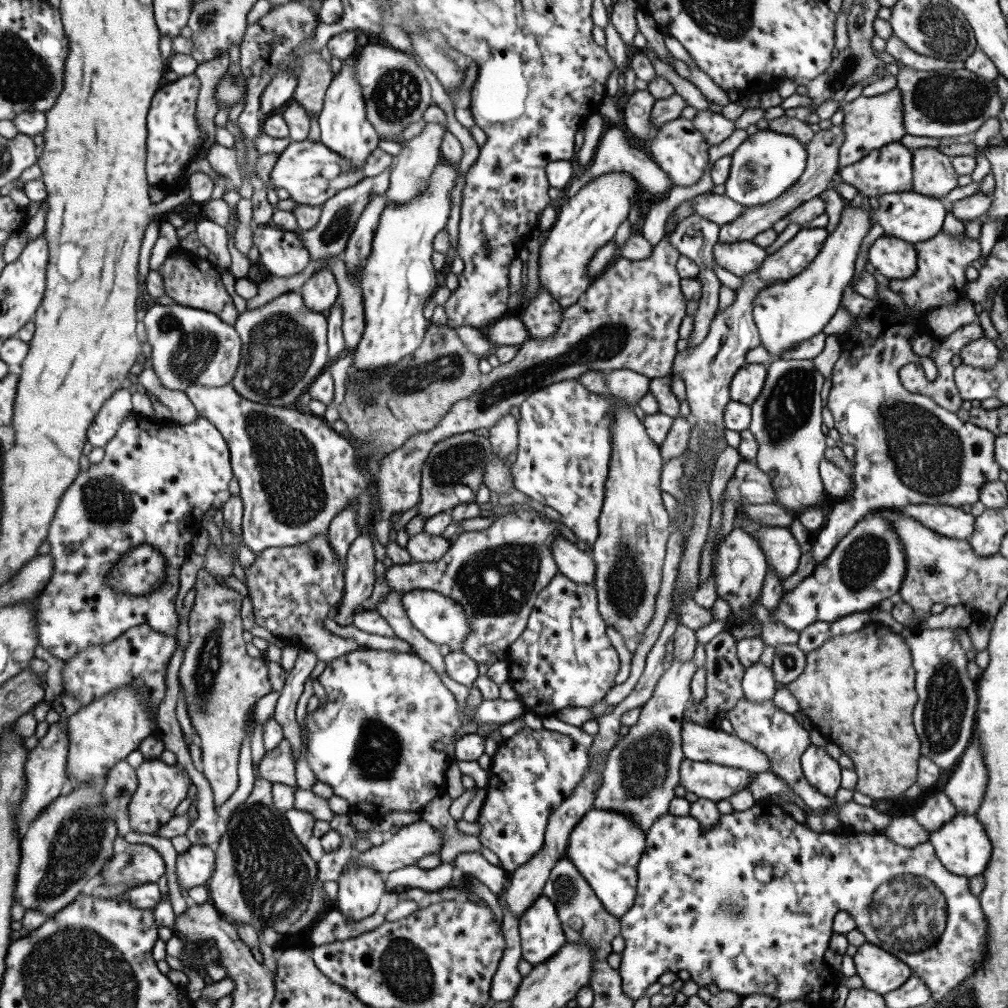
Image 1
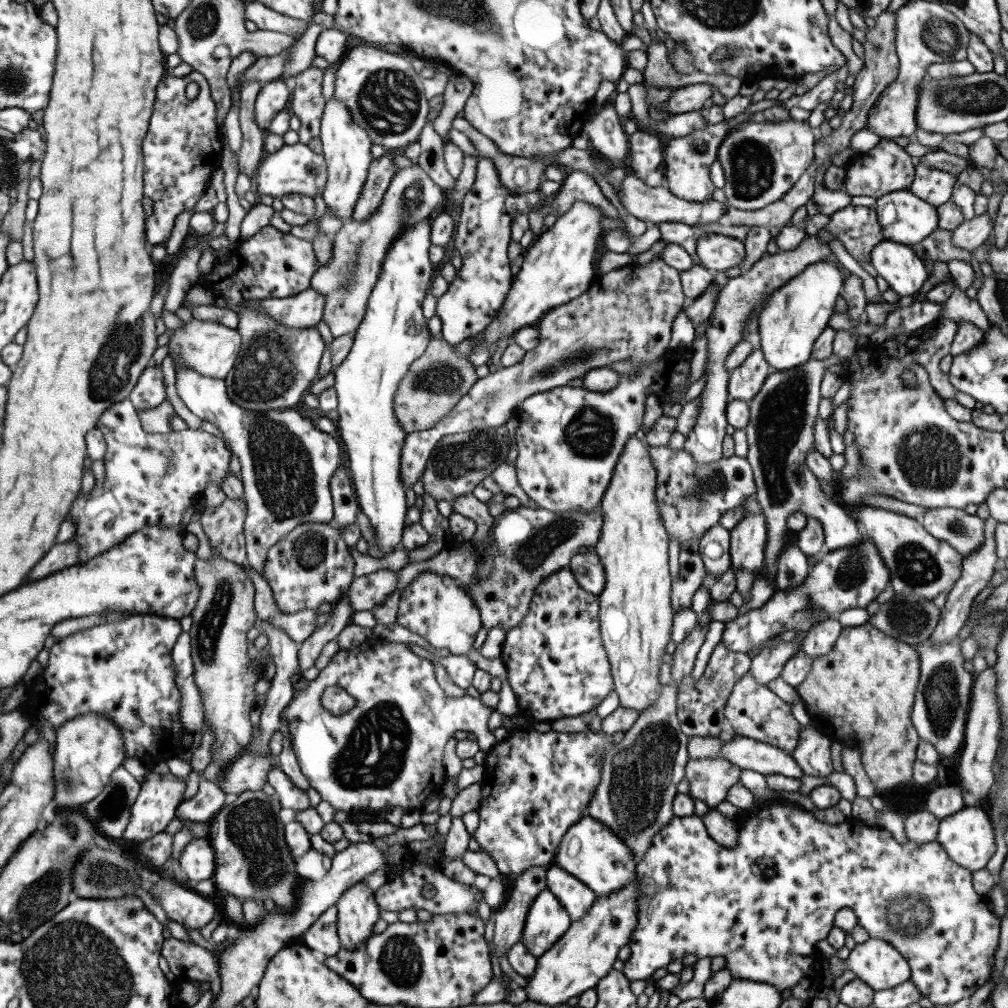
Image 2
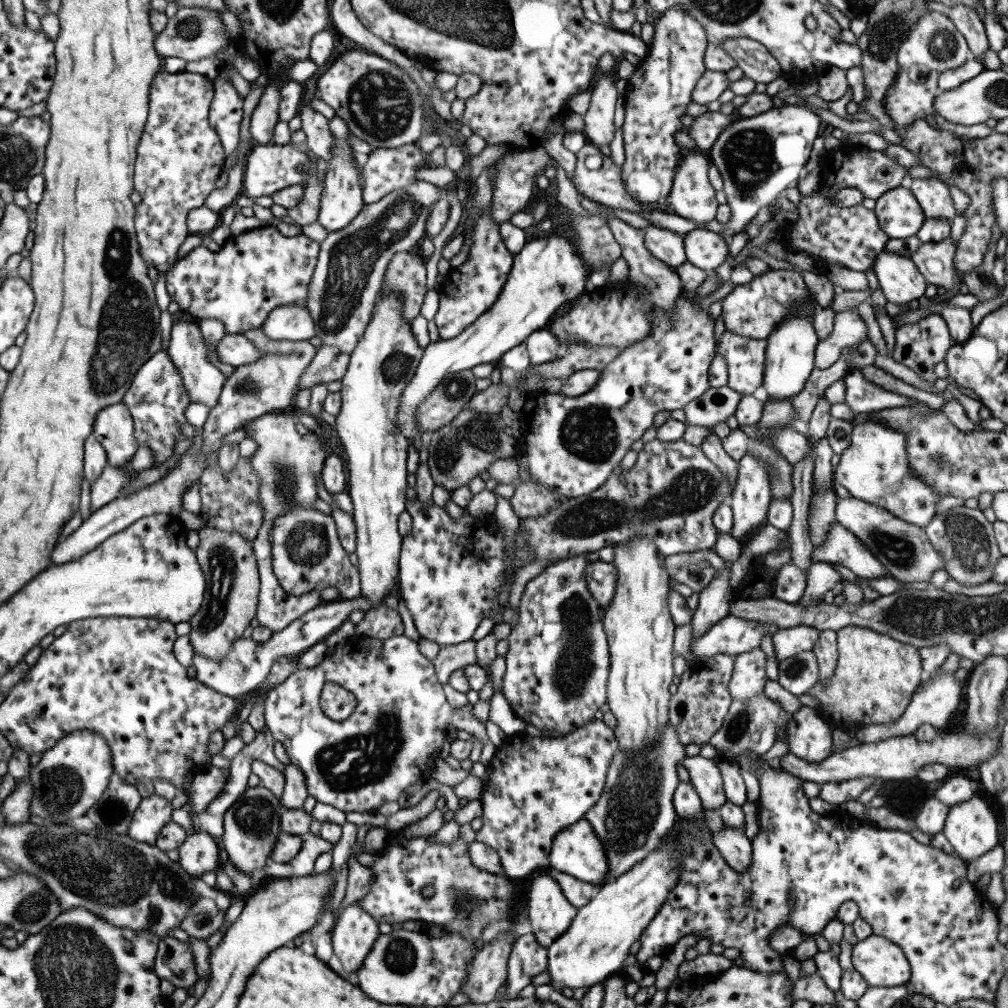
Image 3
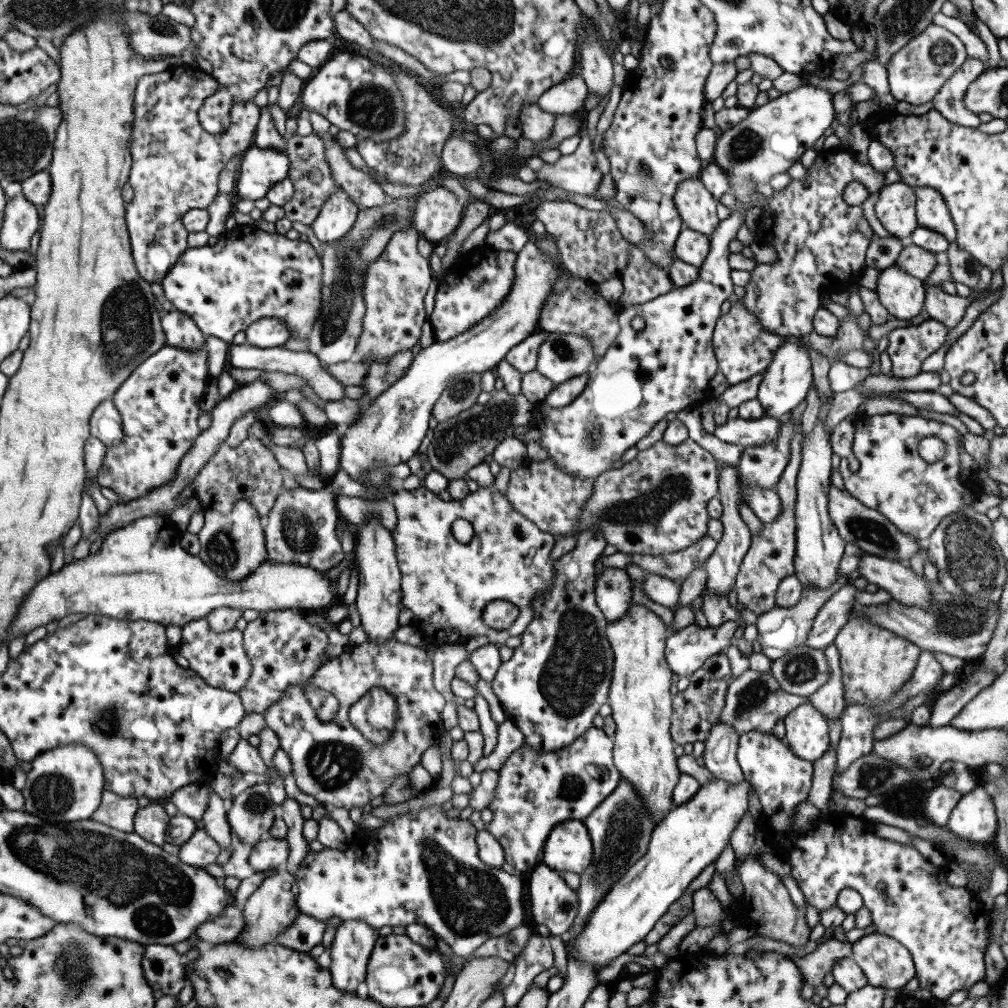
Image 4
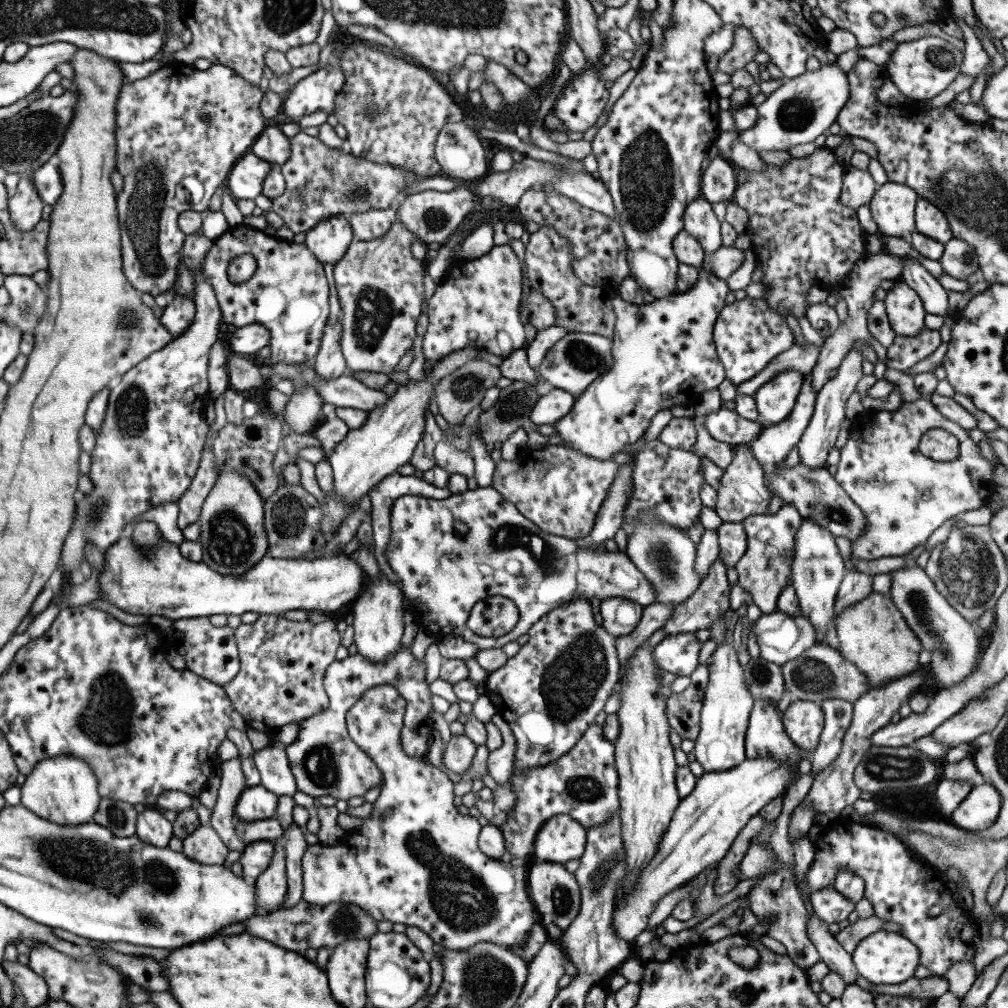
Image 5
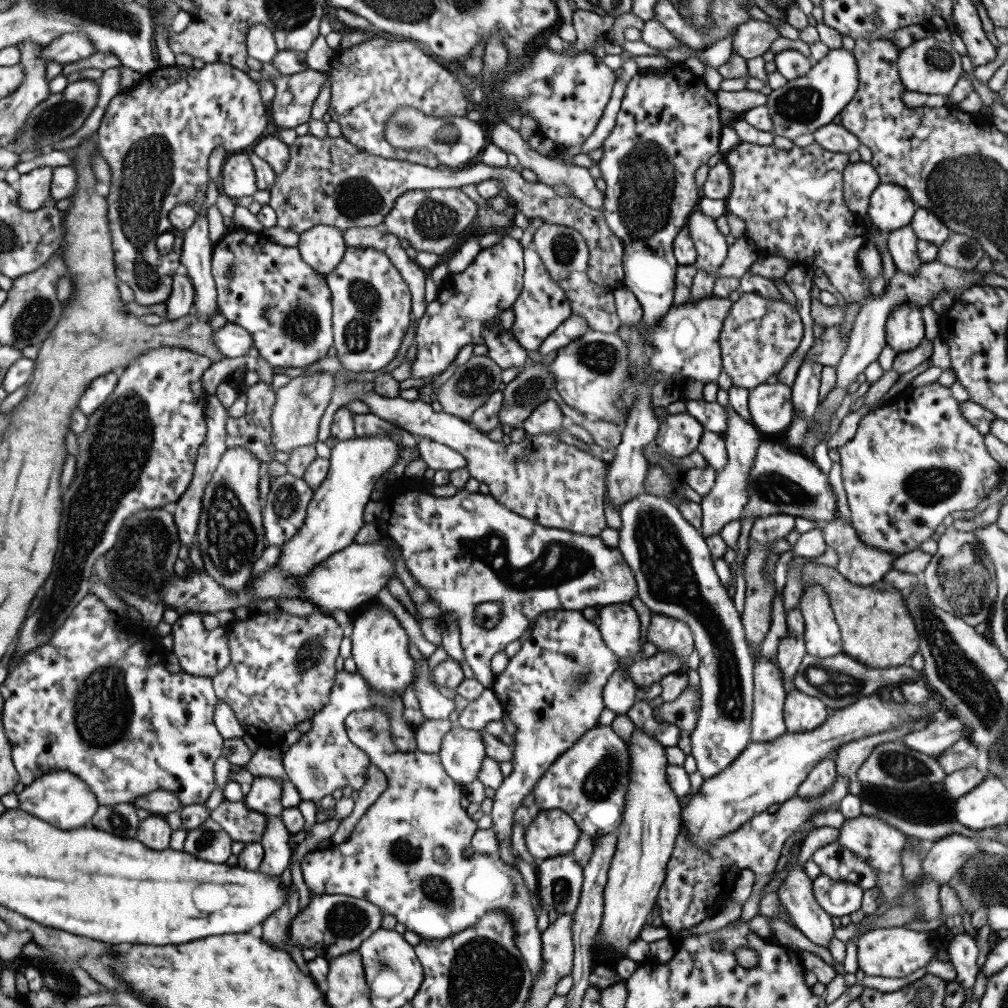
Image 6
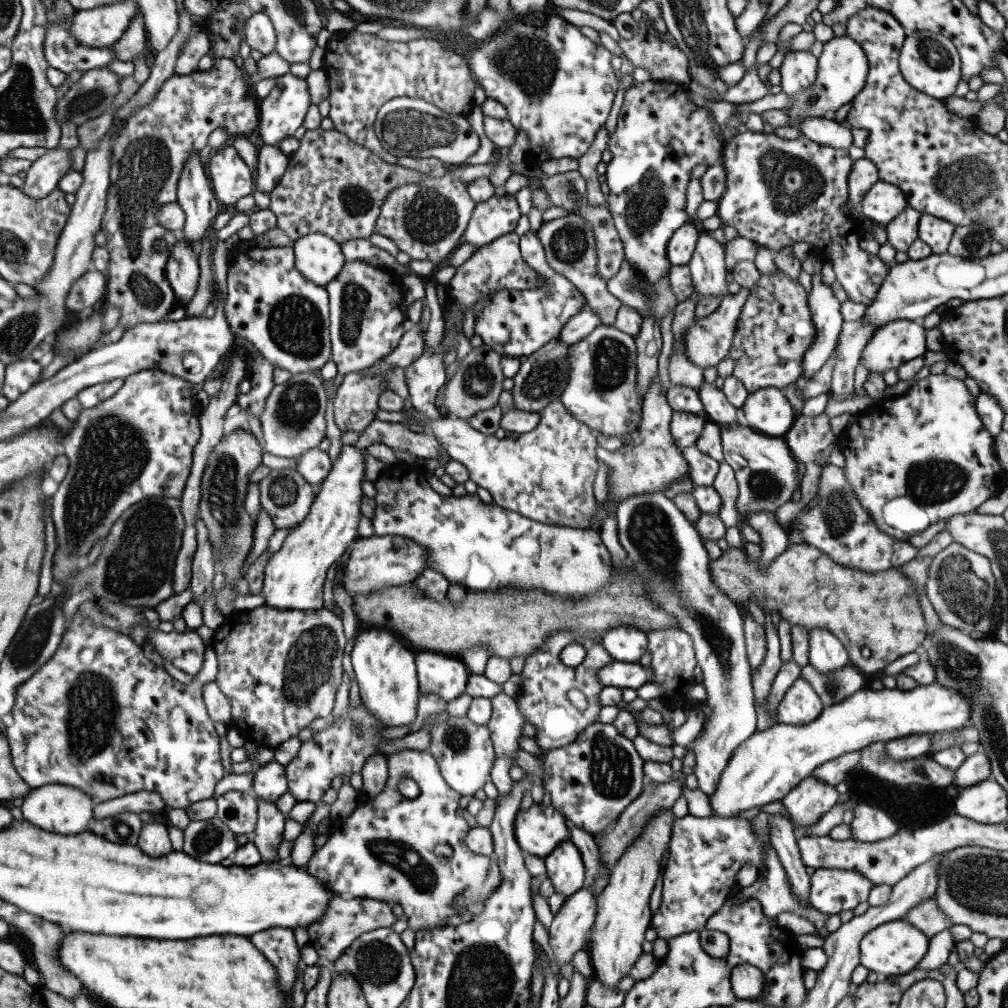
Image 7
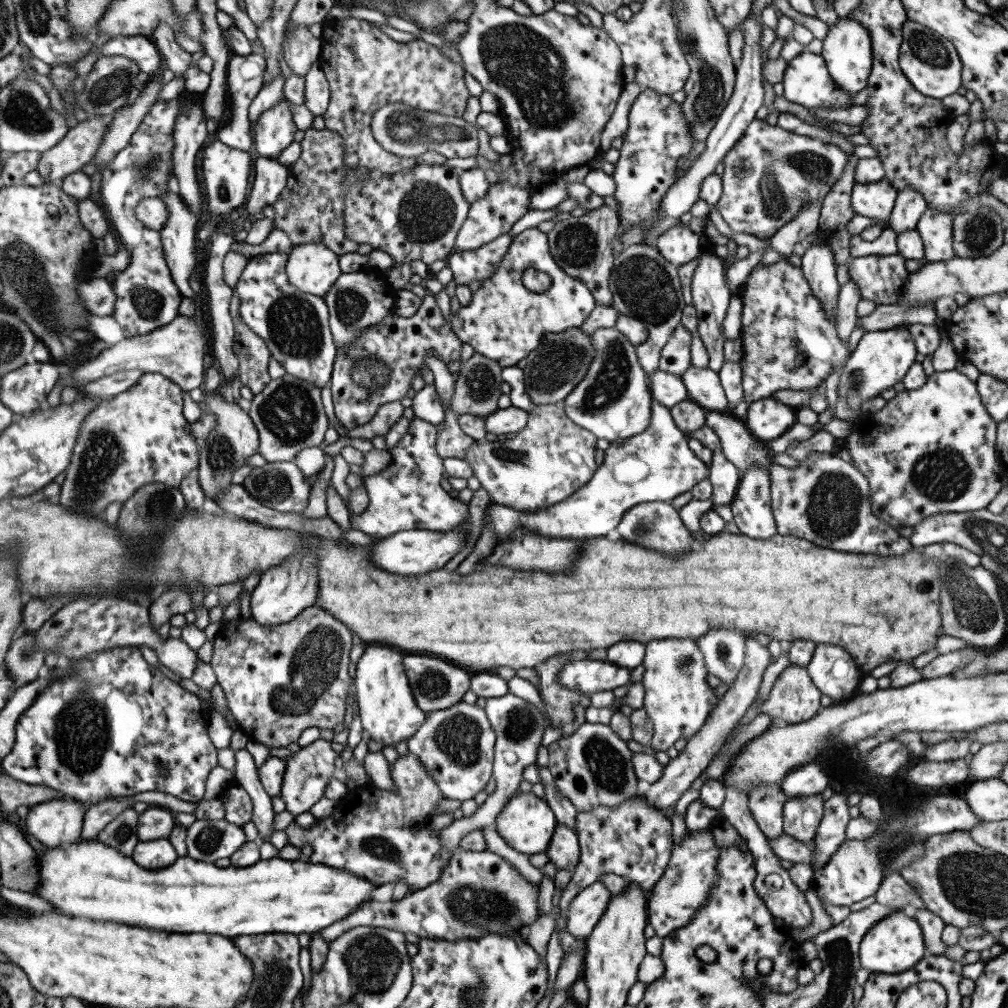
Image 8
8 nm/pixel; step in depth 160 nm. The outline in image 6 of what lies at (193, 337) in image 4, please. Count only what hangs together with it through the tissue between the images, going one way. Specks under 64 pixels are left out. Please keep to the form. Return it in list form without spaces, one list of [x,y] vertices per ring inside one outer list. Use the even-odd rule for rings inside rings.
[[[180,267],[179,271],[172,275],[172,287],[167,300],[164,302],[166,306],[166,321],[183,318],[193,307],[193,301],[193,285],[184,273],[183,268]]]

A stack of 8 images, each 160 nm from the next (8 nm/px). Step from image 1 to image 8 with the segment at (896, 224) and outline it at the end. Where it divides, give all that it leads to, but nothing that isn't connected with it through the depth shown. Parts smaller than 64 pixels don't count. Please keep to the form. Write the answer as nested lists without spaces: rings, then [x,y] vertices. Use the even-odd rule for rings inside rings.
[[[884,178],[877,182],[855,182],[849,192],[849,204],[854,215],[885,221],[893,209],[897,192]]]

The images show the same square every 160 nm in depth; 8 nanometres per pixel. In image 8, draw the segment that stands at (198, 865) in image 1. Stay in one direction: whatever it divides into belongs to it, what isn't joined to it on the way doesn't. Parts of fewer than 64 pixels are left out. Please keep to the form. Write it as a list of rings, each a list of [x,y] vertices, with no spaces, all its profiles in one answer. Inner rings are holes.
[[[195,820],[186,828],[186,856],[199,862],[213,863],[217,858],[230,857],[244,842],[241,826],[225,820]]]

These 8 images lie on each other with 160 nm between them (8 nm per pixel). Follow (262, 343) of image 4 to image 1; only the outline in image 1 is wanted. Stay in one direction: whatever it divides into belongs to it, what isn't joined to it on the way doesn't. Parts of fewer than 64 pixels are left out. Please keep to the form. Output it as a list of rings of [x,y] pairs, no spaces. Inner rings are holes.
[[[327,268],[314,272],[297,291],[301,295],[304,305],[309,310],[317,312],[329,310],[338,296],[335,277]]]

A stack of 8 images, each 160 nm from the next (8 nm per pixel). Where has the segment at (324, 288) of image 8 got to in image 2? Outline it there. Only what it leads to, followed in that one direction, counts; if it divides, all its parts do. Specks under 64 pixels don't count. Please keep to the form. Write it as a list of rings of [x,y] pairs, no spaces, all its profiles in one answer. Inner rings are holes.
[[[333,96],[324,102],[318,137],[327,165],[326,183],[321,192],[322,200],[329,212],[333,212],[345,223],[351,220],[353,206],[363,189],[368,166],[372,161],[372,144],[365,130],[352,119],[349,109]]]

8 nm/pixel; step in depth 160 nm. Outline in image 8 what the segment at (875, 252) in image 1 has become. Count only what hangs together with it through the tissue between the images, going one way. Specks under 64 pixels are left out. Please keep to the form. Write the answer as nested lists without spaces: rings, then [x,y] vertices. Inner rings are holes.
[[[906,326],[864,333],[841,369],[837,381],[837,397],[845,397],[850,413],[853,413],[856,419],[859,418],[861,402],[867,398],[878,396],[882,390],[896,385],[897,381],[904,377],[909,366],[915,362],[915,354],[917,351],[913,340],[909,338]]]

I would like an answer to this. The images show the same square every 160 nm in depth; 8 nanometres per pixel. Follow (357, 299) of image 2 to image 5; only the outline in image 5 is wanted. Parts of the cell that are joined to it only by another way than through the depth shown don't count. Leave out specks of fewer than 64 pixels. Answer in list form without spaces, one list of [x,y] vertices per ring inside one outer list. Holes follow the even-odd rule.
[[[340,313],[333,324],[329,325],[329,322],[326,322],[323,338],[321,338],[318,351],[312,361],[315,372],[327,380],[344,374],[347,370],[339,343],[341,337],[341,322],[339,322],[339,319],[341,319]]]

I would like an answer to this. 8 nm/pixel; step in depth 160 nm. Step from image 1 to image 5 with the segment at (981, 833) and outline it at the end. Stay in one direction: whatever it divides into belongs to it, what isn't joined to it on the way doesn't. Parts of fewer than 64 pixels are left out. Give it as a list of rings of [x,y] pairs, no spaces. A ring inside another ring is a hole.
[[[979,781],[951,813],[951,824],[967,831],[985,830],[997,818],[1000,804],[998,792],[990,784]]]

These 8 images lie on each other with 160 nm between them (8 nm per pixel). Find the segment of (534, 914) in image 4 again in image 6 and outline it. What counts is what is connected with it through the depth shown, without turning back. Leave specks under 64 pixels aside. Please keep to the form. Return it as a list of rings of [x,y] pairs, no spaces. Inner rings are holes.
[[[571,853],[561,854],[538,861],[535,865],[536,894],[540,903],[544,903],[556,914],[572,914],[578,903],[582,885],[582,868],[575,863]]]

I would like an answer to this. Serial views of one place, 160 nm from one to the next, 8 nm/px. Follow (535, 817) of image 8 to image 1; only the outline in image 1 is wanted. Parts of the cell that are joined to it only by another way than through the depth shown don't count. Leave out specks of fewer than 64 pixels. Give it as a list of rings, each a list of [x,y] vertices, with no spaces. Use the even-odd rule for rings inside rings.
[[[591,808],[569,833],[566,851],[563,856],[573,863],[573,866],[587,881],[595,896],[601,901],[603,908],[616,919],[621,918],[633,906],[636,893],[636,868],[644,849],[644,840],[644,832],[637,823],[631,822],[623,814],[615,814],[614,812],[595,808]]]

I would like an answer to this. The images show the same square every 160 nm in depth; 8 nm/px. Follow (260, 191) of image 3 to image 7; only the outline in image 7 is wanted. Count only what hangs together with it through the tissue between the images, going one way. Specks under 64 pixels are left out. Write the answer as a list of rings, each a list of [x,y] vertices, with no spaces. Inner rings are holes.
[[[229,144],[210,154],[206,176],[211,180],[214,198],[224,205],[233,205],[254,190],[249,167]]]

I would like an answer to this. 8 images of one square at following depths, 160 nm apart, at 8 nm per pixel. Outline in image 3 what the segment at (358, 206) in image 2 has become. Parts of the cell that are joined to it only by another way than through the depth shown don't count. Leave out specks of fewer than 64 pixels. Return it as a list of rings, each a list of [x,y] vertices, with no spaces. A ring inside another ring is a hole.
[[[416,143],[398,146],[397,148],[377,147],[369,151],[367,161],[362,166],[362,200],[364,205],[379,201],[383,196],[395,190],[403,190],[411,186],[416,179],[416,168],[425,166],[425,154]]]

